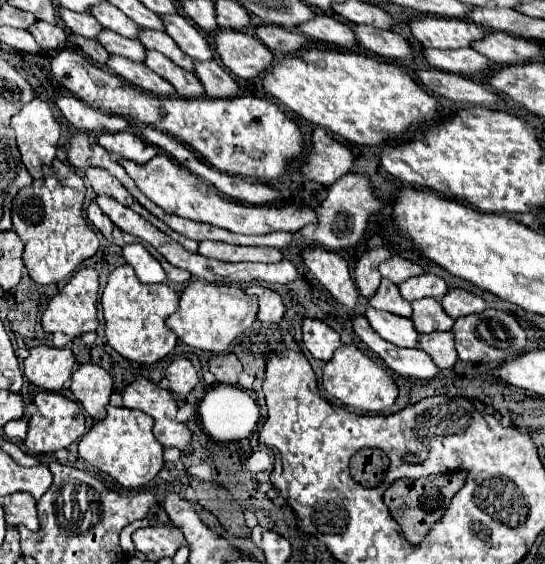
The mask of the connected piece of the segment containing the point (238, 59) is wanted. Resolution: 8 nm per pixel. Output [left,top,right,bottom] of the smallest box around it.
[215,31,275,79]

